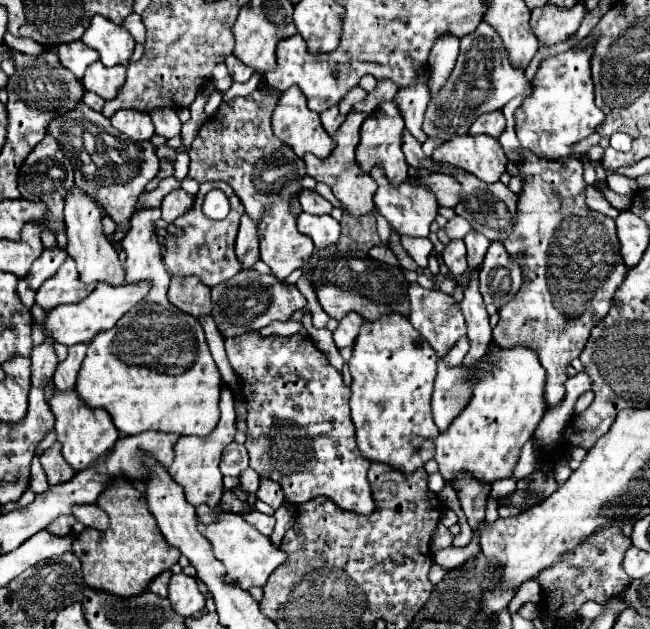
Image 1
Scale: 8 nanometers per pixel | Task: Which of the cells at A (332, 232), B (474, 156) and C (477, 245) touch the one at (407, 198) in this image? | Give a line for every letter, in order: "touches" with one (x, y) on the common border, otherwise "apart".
A: apart
B: apart
C: apart

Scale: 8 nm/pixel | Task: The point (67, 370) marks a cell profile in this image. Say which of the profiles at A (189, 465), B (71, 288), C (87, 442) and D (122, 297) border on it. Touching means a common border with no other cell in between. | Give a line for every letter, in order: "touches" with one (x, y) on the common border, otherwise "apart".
A: apart
B: apart
C: touches (63, 391)
D: touches (78, 343)

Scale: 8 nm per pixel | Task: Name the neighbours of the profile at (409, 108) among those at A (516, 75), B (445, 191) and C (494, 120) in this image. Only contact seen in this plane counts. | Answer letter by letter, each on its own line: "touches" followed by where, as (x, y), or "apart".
A: touches (423, 119)
B: apart
C: apart

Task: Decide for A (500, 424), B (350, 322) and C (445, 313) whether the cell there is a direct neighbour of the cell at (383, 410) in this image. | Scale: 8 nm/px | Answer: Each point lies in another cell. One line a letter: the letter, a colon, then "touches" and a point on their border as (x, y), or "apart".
A: touches (435, 446)
B: touches (358, 334)
C: touches (422, 337)

